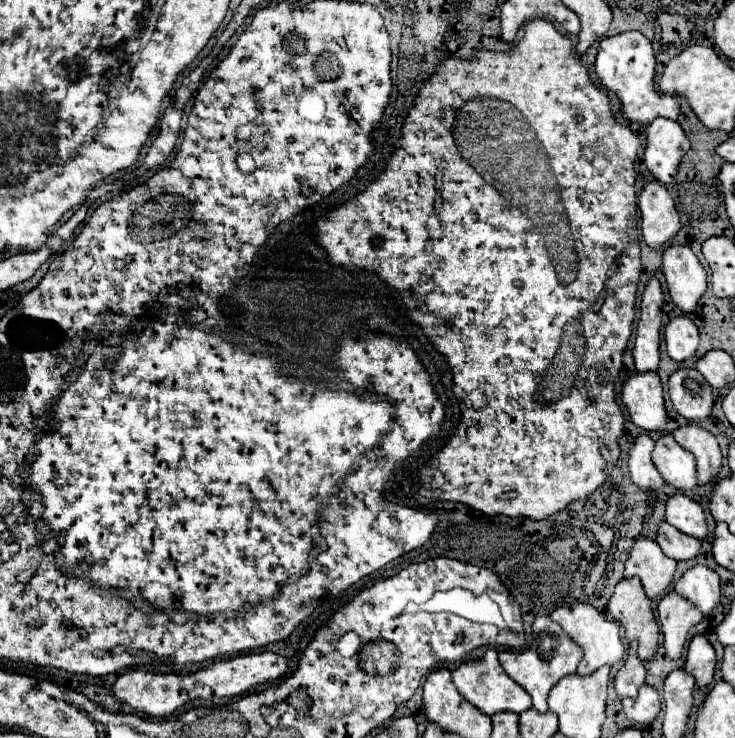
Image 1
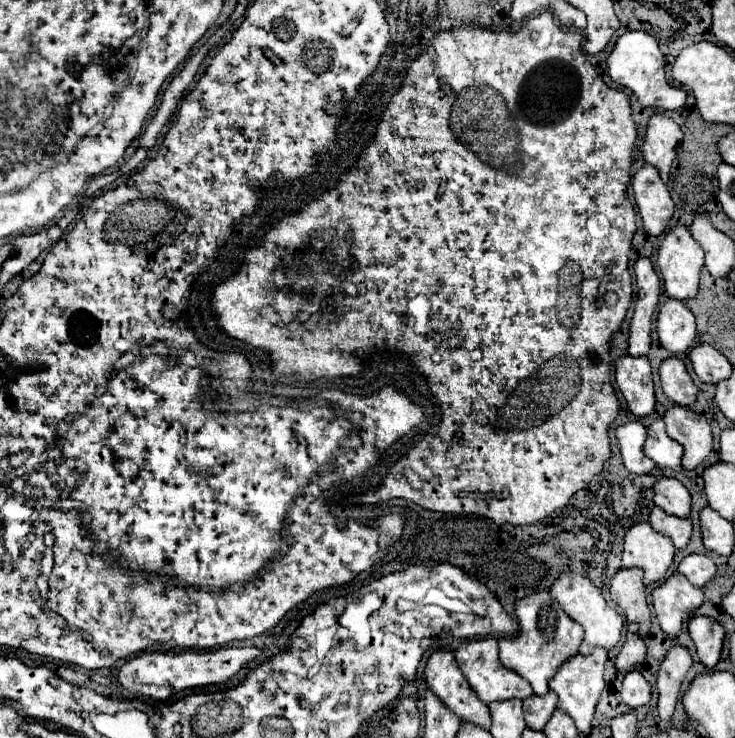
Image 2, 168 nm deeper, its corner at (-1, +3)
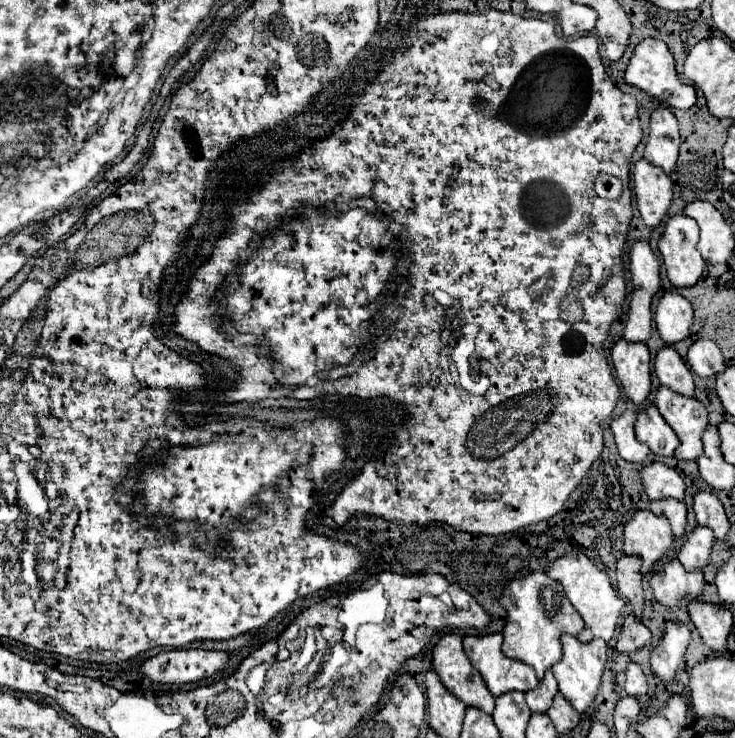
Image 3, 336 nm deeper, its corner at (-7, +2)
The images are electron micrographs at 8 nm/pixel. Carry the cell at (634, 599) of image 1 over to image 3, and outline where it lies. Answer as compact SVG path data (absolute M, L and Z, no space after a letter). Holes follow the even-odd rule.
M622 556L616 564L616 578L618 578L618 592L628 598L632 604L632 612L636 616L642 616L642 574L640 574L642 560L640 556Z

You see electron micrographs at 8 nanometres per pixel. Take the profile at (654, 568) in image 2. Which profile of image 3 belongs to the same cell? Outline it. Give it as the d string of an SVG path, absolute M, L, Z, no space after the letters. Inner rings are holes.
M638 510L624 526L624 552L642 558L642 574L654 570L656 562L674 550L670 524L664 516Z

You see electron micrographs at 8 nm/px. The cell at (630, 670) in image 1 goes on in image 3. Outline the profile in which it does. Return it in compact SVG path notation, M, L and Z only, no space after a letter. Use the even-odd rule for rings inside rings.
M628 614L624 618L624 624L622 624L622 630L620 630L620 636L618 636L618 642L616 642L616 648L620 652L634 652L634 650L640 650L644 646L648 646L652 640L652 634L650 630L634 616L634 614Z

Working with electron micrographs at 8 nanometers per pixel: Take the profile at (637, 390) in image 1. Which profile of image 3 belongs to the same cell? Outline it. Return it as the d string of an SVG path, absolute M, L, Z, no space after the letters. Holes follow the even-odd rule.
M618 340L612 348L612 364L626 396L642 406L650 394L650 352L646 344Z

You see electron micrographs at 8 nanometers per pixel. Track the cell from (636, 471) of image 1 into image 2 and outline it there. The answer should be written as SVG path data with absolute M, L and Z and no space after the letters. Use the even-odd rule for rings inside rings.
M632 421L632 423L624 423L616 429L616 437L618 437L618 445L622 451L622 461L624 467L630 473L636 475L644 475L650 473L656 465L652 463L652 459L648 459L644 455L644 439L646 439L646 427L640 421Z

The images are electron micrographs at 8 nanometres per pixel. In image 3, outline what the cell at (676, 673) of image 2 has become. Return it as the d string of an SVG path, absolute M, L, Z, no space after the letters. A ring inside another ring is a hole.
M668 620L664 628L664 636L650 650L650 664L656 676L660 676L666 684L672 684L676 678L678 664L684 658L684 652L690 642L690 628L684 622Z

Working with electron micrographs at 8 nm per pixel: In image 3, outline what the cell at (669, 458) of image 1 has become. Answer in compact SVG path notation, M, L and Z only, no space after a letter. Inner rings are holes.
M654 404L646 406L638 412L634 422L636 438L656 454L656 456L672 456L678 448L680 440L674 434L674 430L666 424L666 420L660 416L658 408Z

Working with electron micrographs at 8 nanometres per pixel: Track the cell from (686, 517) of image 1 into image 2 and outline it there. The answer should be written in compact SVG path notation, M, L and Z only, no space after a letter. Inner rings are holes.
M664 477L654 485L654 503L662 511L668 511L668 515L676 515L680 519L690 517L690 493L672 477Z

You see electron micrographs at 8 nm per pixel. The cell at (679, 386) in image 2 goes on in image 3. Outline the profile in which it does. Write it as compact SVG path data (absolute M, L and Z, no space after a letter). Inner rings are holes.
M662 346L656 352L654 358L654 372L660 378L660 384L666 384L678 394L694 396L694 380L686 366L686 362L680 358L680 354L672 346Z

